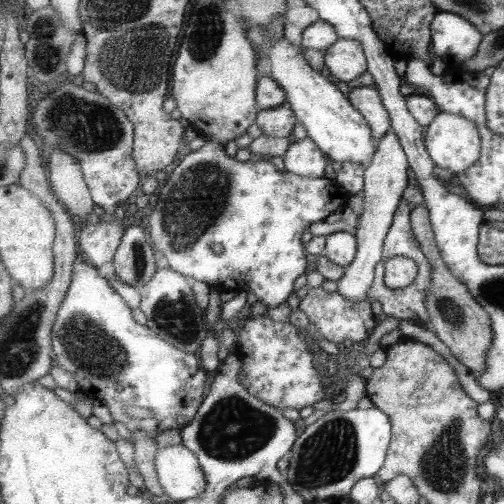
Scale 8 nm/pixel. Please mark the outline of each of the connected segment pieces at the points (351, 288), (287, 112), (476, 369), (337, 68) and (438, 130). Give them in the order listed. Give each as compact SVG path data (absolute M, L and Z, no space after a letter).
M391 130L381 142L377 142L377 154L373 158L373 162L367 166L367 172L365 172L365 194L363 194L363 212L359 216L359 226L355 228L355 236L359 240L359 254L353 262L353 266L345 268L345 278L339 282L339 288L337 292L343 294L345 298L349 300L369 300L369 290L373 288L373 282L375 282L375 270L377 266L381 266L385 262L385 242L387 242L387 236L393 228L393 222L395 222L395 214L397 214L397 208L403 200L403 194L405 194L405 188L407 188L407 174L409 174L409 156L397 136L395 130Z
M291 102L275 110L263 110L257 118L257 126L263 130L263 134L271 138L279 138L279 140L289 138L295 132L297 124L299 124L299 118L293 112Z
M423 200L413 210L411 224L413 224L413 234L415 234L417 242L421 244L421 250L425 252L427 262L431 264L431 282L429 282L429 290L425 290L427 292L427 308L429 308L429 316L431 316L431 330L435 330L437 338L453 352L453 356L457 356L459 362L469 366L473 370L473 374L483 376L481 372L487 370L487 360L489 360L487 352L491 350L491 344L493 344L493 318L485 310L485 306L481 306L481 302L477 302L477 298L471 294L471 290L457 276L453 276L453 272L445 264L445 258L441 254L437 236L433 230L431 212Z
M339 38L339 42L325 54L329 72L343 82L351 82L369 72L369 58L365 54L365 46L359 40Z
M441 112L439 118L431 126L427 126L425 138L427 138L429 154L437 162L437 166L451 170L453 174L469 170L481 160L481 152L483 152L481 130L479 130L477 122L473 122L473 120L469 120L469 118L461 116L461 114Z

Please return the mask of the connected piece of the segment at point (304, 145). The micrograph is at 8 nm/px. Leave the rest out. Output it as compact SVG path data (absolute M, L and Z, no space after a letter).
M305 138L303 142L297 142L289 148L285 154L285 170L293 172L301 178L325 178L329 156L313 142L313 138Z

